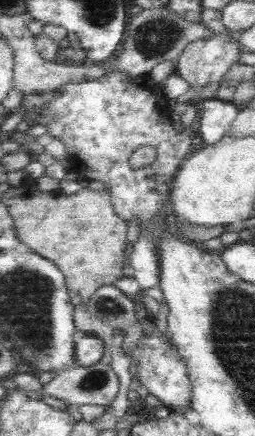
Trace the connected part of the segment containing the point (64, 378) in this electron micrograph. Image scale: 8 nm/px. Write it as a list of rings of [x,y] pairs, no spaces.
[[[95,361],[89,365],[81,365],[57,373],[50,383],[42,388],[44,394],[61,399],[68,406],[79,407],[80,405],[109,405],[113,403],[119,390],[119,379],[110,366],[109,362]]]

